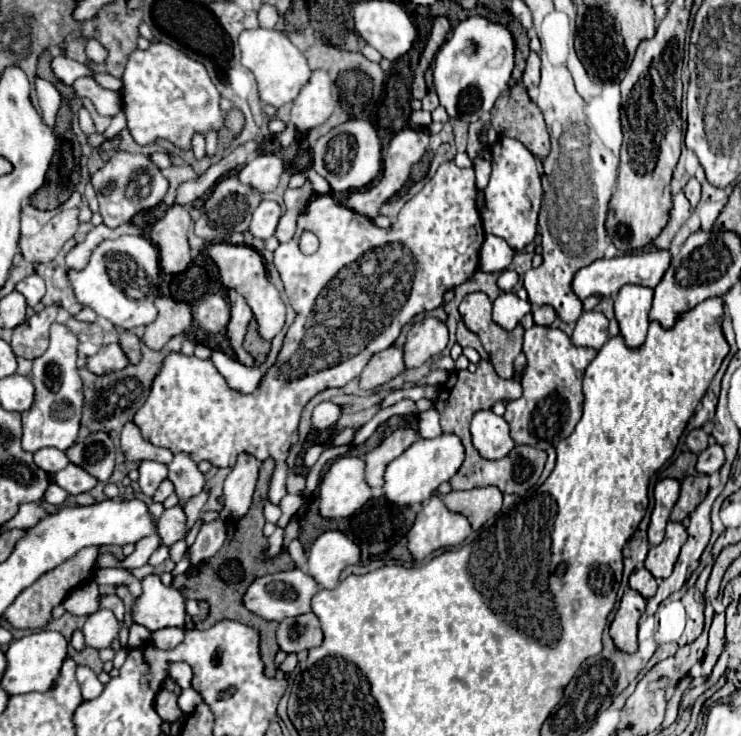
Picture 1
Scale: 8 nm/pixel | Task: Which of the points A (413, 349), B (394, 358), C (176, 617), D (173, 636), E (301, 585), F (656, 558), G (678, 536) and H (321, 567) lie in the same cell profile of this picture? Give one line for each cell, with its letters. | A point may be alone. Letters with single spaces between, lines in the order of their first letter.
A
B
C
D
E
F G
H

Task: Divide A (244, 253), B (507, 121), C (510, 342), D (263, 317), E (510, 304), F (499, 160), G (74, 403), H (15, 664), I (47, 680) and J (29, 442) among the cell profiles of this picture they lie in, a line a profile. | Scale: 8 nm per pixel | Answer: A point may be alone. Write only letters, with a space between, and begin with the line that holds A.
A D
B
C
E
F
G J
H I

